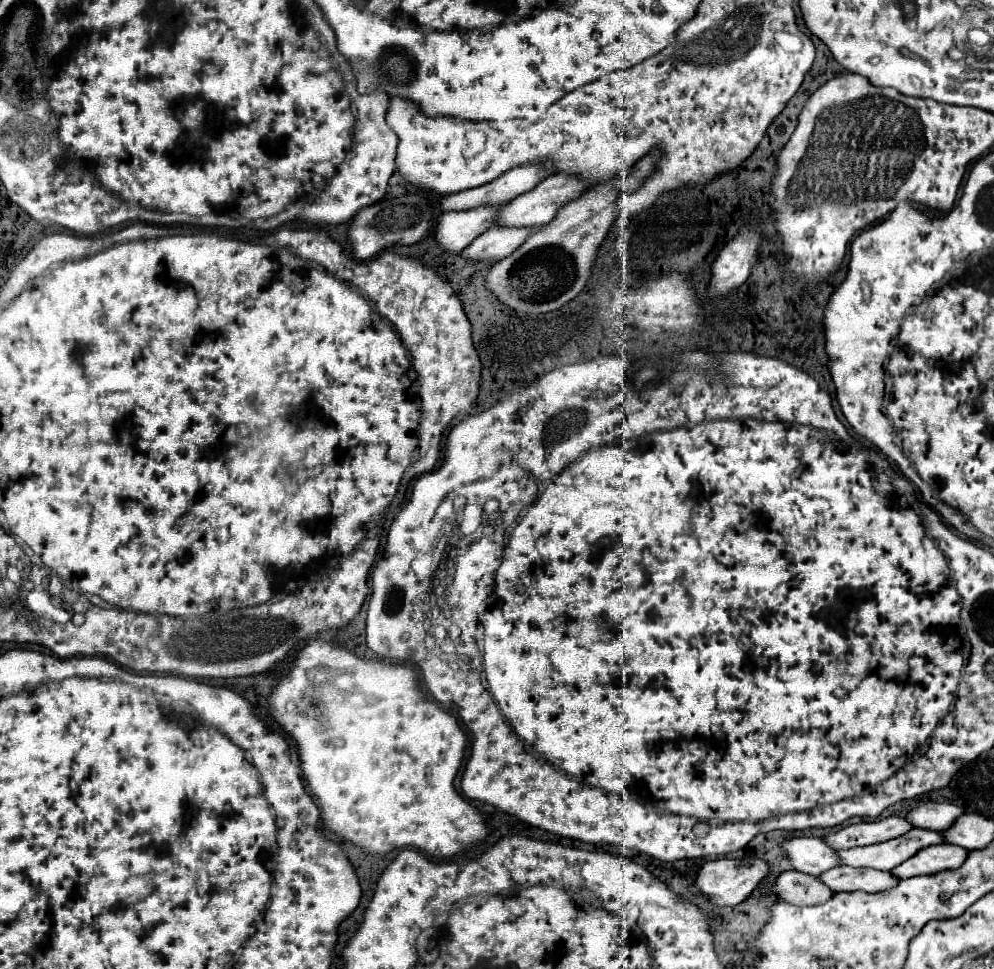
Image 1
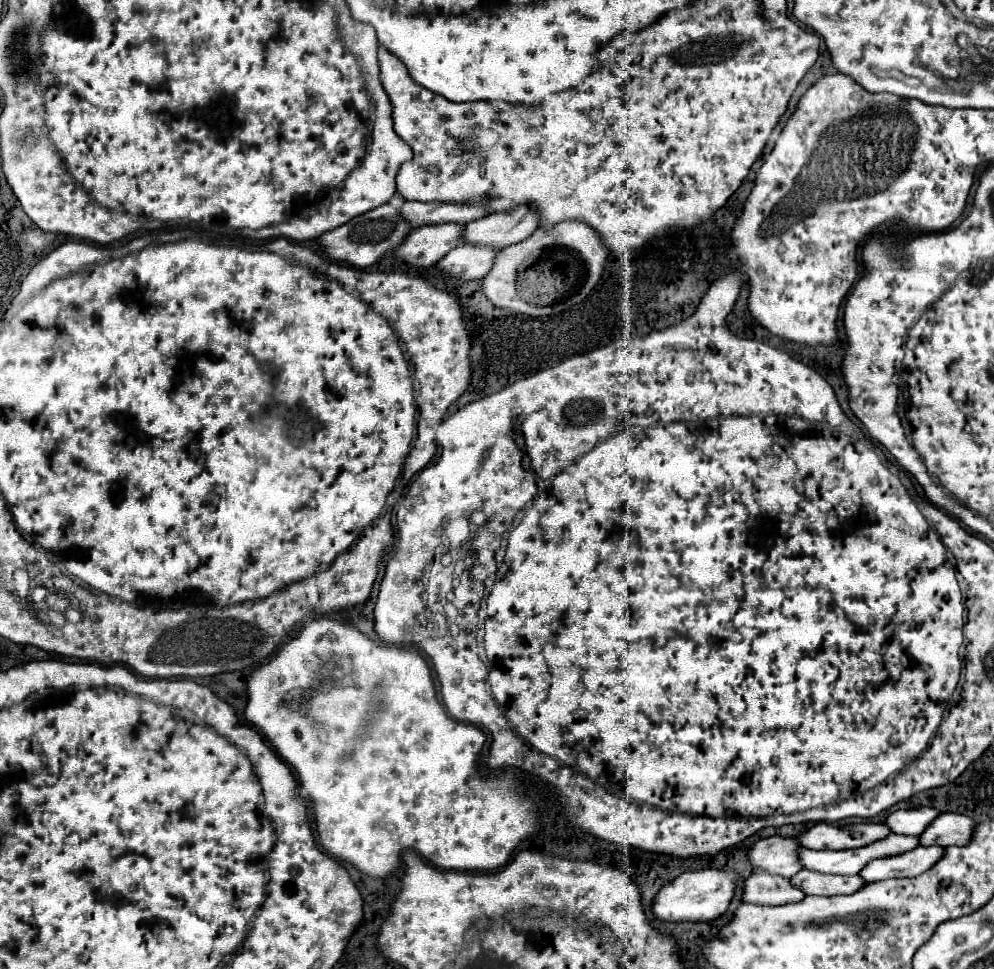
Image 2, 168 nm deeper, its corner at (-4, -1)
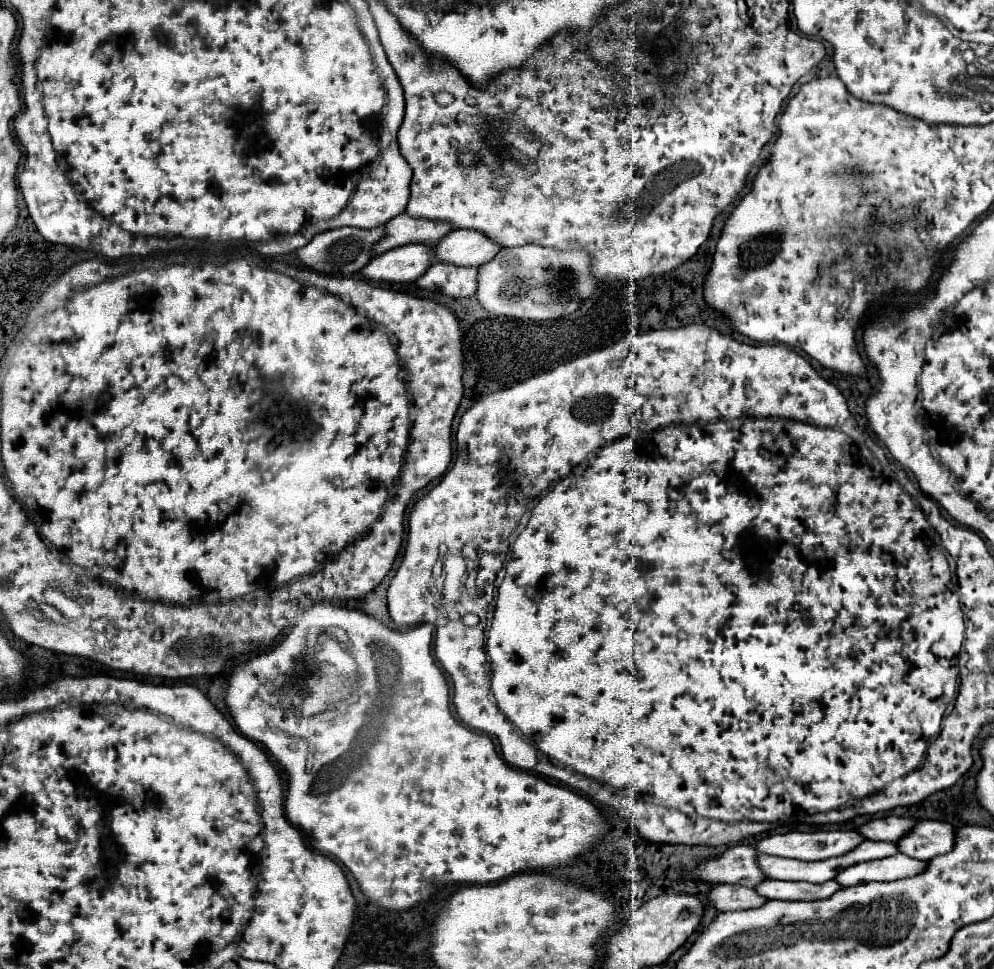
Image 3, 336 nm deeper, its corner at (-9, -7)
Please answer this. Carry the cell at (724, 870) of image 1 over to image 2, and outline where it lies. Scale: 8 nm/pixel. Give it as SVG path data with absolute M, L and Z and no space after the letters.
M699 870L699 872L685 872L677 876L673 882L665 884L659 894L653 898L651 912L663 922L709 922L721 916L735 890L735 874L723 870Z

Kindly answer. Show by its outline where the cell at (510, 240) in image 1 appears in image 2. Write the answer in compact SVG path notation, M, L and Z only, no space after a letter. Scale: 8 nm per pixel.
M463 244L453 248L445 258L437 262L437 268L453 278L459 278L463 282L467 280L479 280L483 278L489 268L493 266L493 256L499 250L487 248L487 246L473 246Z

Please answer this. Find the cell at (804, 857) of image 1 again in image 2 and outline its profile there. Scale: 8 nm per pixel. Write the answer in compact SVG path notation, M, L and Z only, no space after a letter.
M761 838L747 850L747 862L757 870L791 878L795 872L801 870L795 854L797 848L799 844L793 838Z

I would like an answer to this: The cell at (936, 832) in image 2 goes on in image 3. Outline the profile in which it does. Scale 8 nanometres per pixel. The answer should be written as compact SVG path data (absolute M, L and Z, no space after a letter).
M920 820L902 842L902 854L918 860L932 860L934 856L946 854L954 848L956 828L942 820Z

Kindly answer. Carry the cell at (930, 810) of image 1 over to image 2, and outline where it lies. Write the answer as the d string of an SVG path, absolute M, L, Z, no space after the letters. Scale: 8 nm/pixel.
M909 808L909 810L895 810L887 816L885 826L893 834L909 834L909 836L921 836L921 832L933 822L933 818L939 816L939 810L935 808Z

